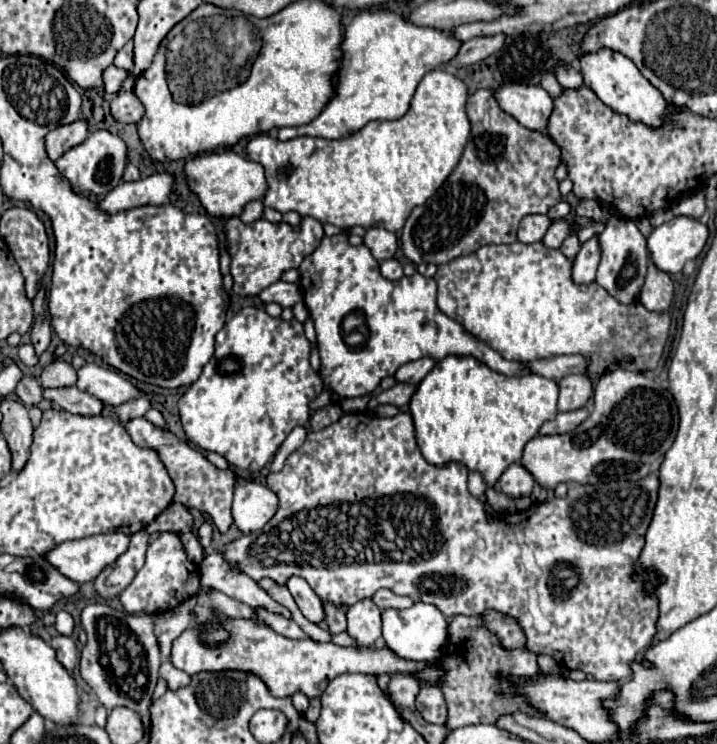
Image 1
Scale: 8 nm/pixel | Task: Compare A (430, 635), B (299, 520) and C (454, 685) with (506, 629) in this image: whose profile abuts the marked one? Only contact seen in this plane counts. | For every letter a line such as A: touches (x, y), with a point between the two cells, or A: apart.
A: apart
B: touches (511, 616)
C: touches (497, 639)

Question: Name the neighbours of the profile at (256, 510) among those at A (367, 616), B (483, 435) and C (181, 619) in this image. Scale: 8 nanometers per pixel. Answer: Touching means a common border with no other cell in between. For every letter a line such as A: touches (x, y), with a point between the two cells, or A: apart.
A: apart
B: apart
C: apart

